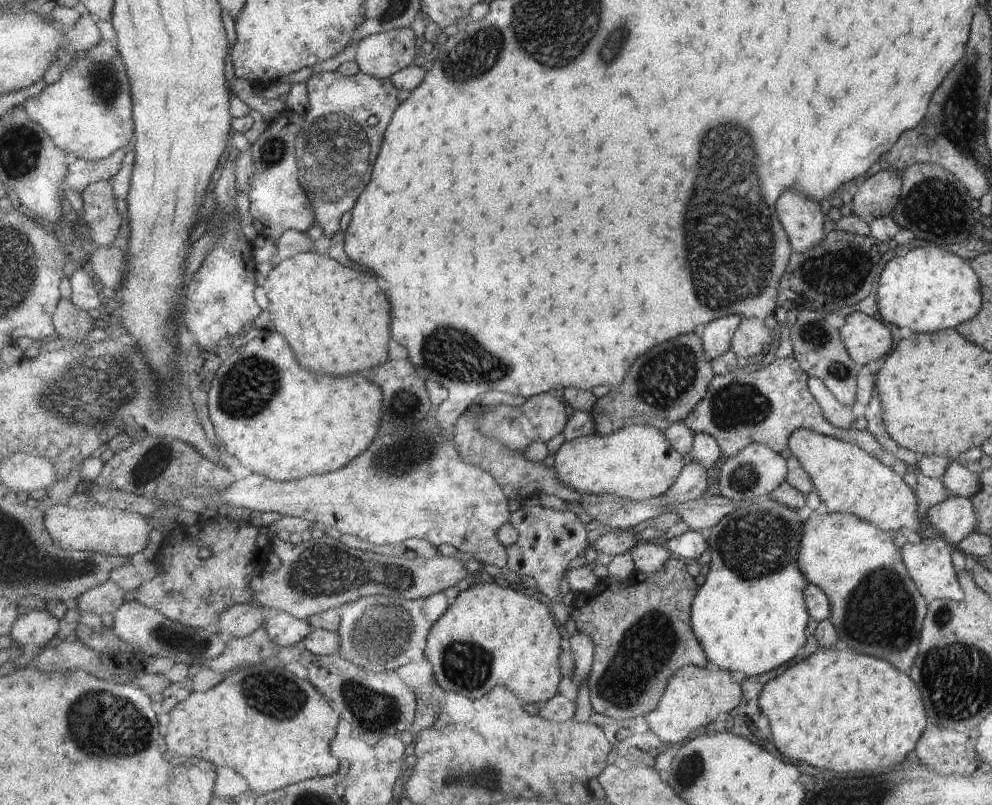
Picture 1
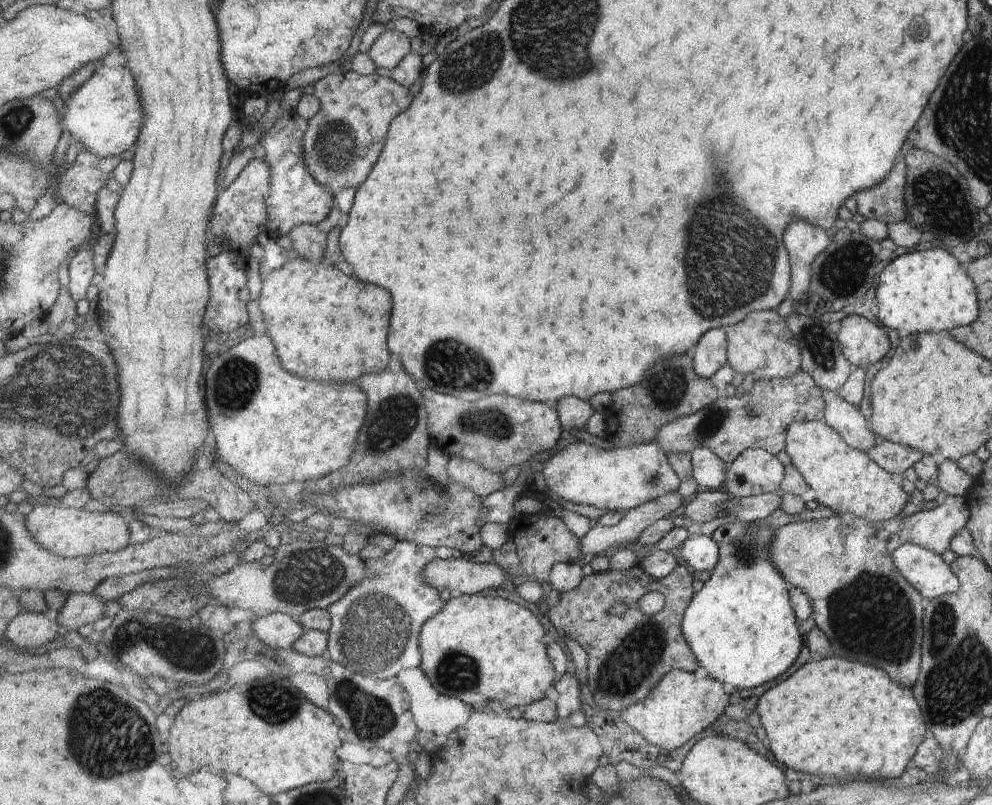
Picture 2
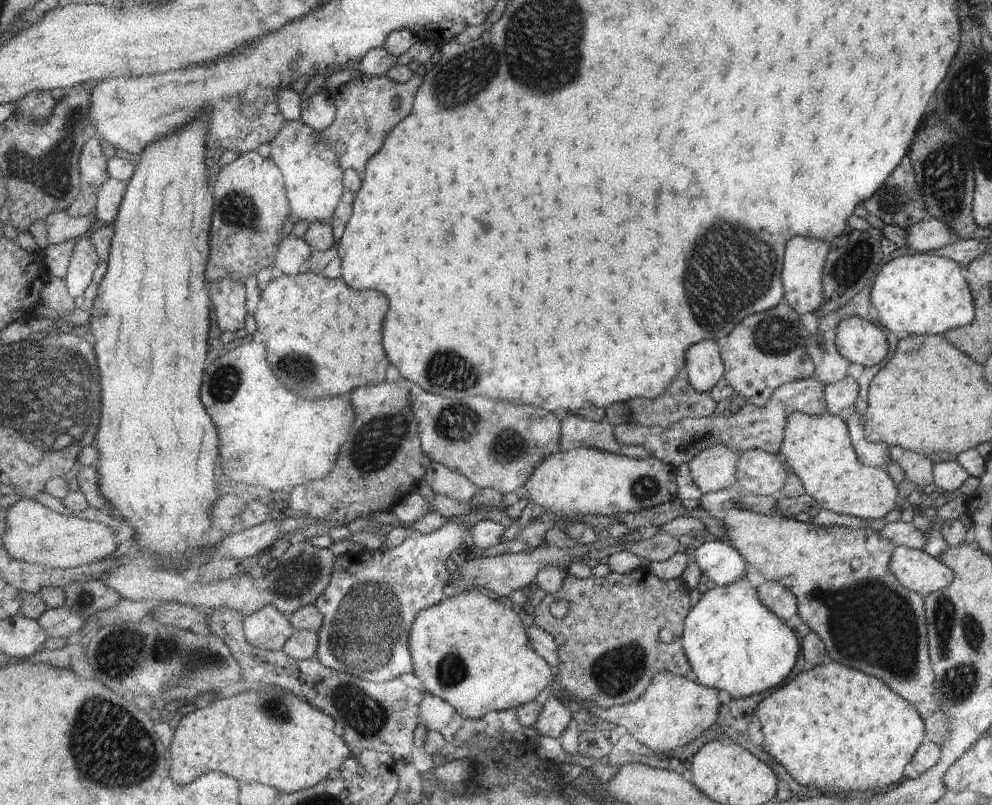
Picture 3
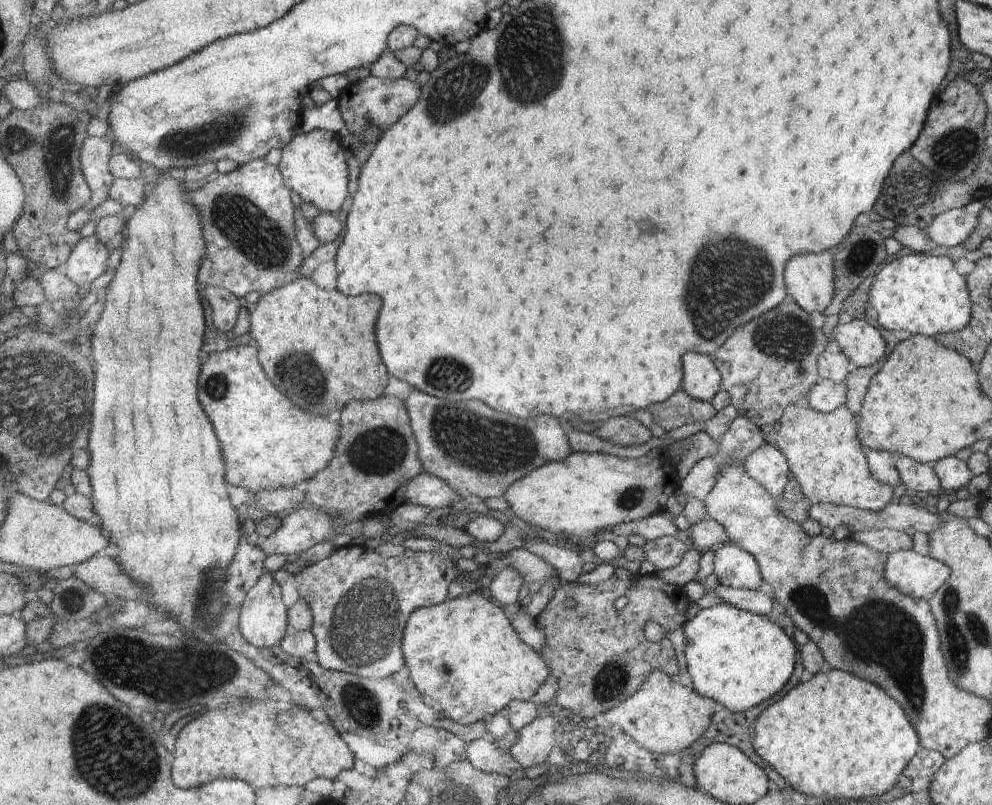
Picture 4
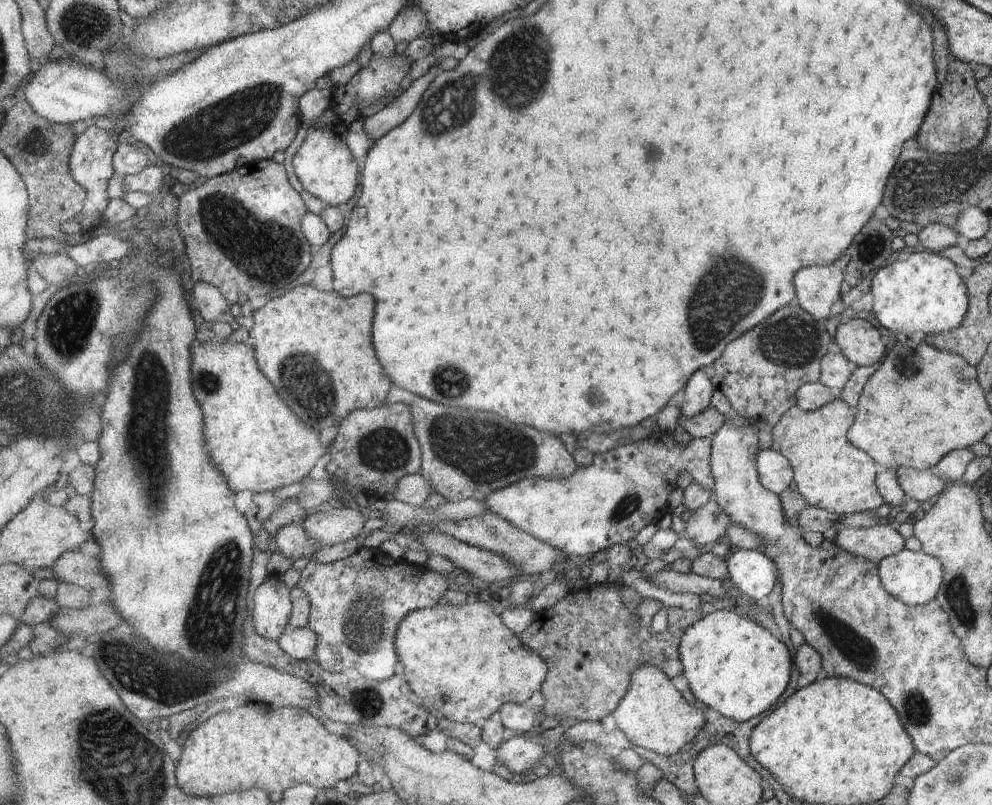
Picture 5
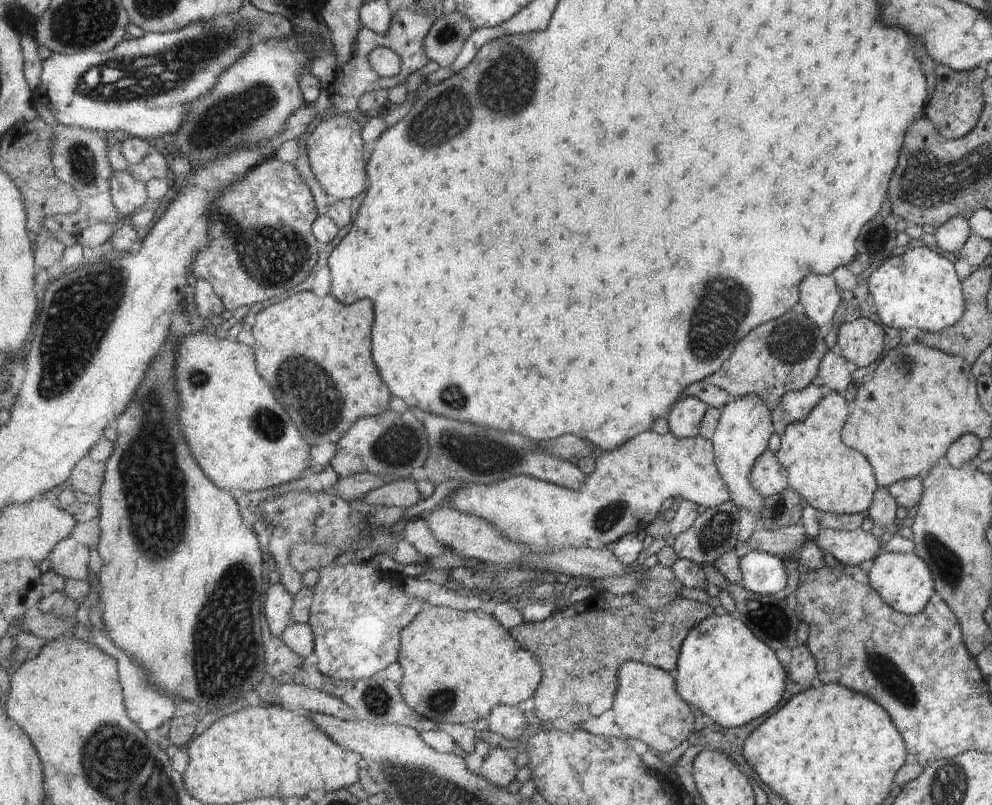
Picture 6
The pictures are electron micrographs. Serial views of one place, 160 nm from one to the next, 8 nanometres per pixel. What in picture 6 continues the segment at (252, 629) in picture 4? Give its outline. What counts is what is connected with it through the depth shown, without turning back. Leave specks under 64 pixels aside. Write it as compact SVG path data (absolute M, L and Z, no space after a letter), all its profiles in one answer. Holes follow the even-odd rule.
M284 584L271 585L267 590L267 618L272 633L282 638L289 626L295 624L292 615L294 596L287 590Z

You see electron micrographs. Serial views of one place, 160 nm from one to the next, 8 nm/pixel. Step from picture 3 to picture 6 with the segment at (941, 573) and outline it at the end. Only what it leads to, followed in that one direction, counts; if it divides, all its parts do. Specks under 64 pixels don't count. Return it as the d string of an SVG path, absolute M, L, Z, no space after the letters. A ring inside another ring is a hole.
M890 553L873 557L866 566L866 575L870 587L877 592L881 600L895 612L914 615L923 610L927 600L934 593L933 579L928 566L913 553Z

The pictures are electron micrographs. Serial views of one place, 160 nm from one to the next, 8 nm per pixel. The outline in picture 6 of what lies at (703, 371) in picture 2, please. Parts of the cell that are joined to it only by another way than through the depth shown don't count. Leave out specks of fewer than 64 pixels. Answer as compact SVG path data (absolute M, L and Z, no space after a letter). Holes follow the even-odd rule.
M694 396L678 401L667 416L669 432L680 439L697 437L702 416L707 408L701 399Z

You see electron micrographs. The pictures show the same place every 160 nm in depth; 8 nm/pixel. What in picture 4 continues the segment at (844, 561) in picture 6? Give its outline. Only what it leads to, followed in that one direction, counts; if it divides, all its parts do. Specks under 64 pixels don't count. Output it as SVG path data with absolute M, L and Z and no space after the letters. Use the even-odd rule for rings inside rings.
M867 529L852 533L848 538L870 548L873 552L886 555L892 552L909 550L912 546L910 536L901 530Z

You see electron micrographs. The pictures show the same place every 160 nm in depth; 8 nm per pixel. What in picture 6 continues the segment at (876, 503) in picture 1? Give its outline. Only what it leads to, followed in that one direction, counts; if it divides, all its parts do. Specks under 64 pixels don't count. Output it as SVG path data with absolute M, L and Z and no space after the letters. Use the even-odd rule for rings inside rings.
M831 391L829 395L824 397L822 396L819 399L819 402L815 404L815 406L807 413L807 416L803 420L786 424L783 434L780 436L779 448L777 449L777 452L774 452L775 460L777 460L777 462L785 469L787 488L791 489L793 492L796 492L802 498L802 502L804 504L809 504L811 508L815 508L817 514L831 513L834 515L854 515L857 513L865 513L873 500L873 493L875 492L875 489L877 489L872 468L869 466L867 460L865 460L865 457L853 449L847 448L847 445L843 444L843 441L840 439L840 430L843 423L847 420L848 409L849 404L842 395Z

